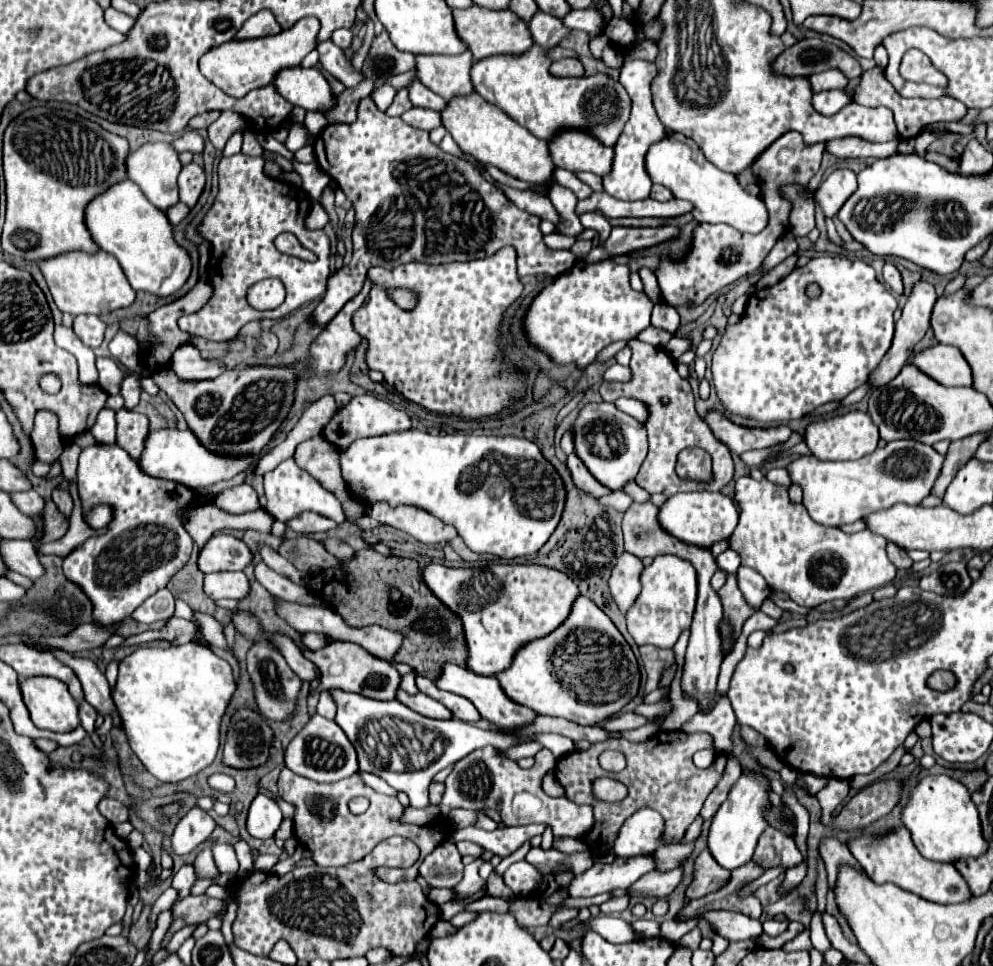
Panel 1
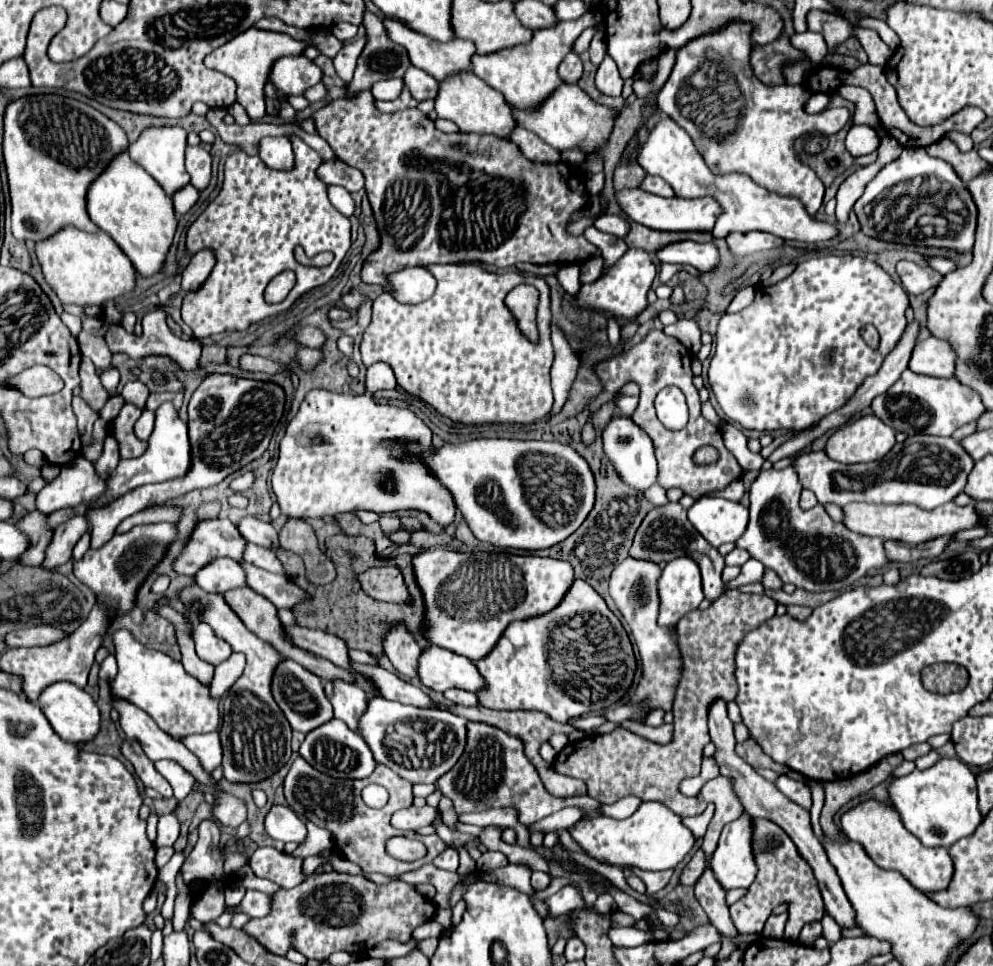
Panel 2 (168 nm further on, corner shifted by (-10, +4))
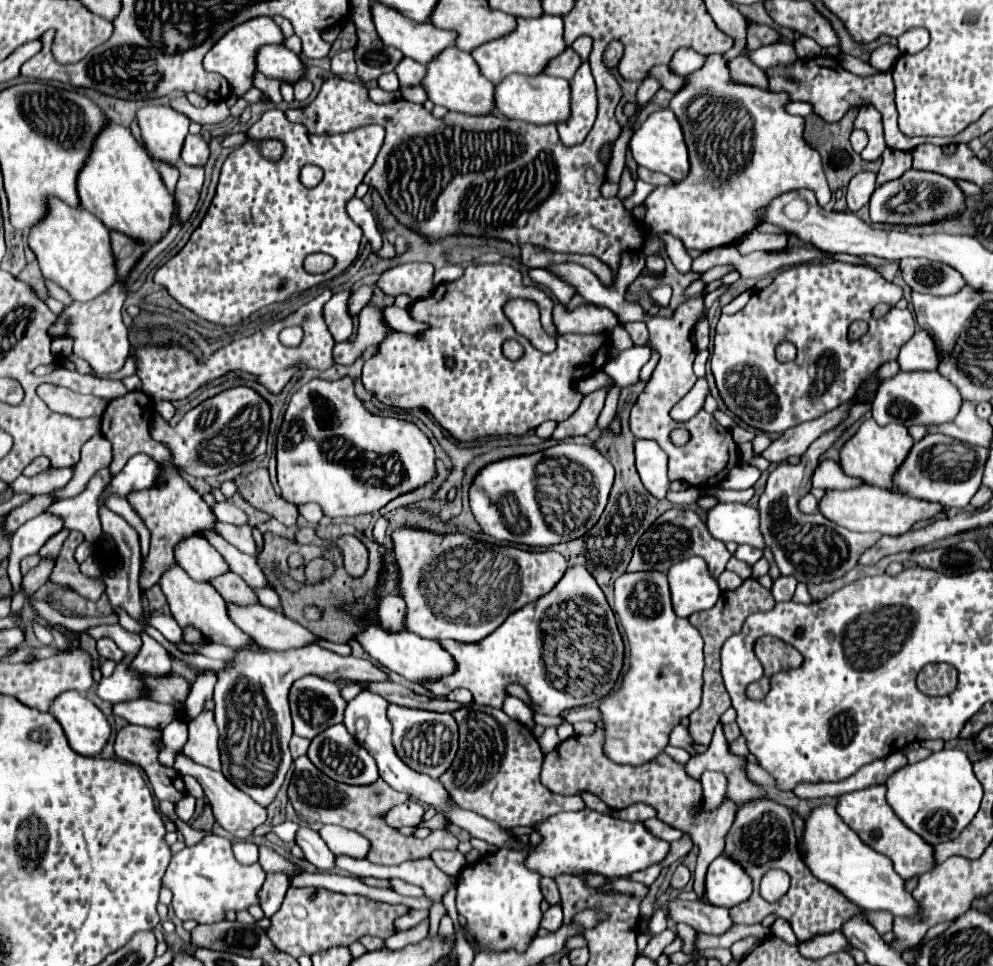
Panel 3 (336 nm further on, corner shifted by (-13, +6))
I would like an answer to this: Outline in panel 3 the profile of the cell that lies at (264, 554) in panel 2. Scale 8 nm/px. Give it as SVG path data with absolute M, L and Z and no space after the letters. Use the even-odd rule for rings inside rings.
M217 522L215 532L219 536L223 536L229 544L233 544L235 548L239 548L241 552L247 552L251 556L257 556L257 546L255 546L255 540L253 540L251 526L235 526L235 524Z

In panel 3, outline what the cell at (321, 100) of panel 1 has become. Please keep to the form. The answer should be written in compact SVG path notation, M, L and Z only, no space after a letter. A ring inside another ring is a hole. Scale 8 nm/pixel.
M283 44L261 46L255 54L255 66L265 76L273 76L281 82L297 82L303 76L303 62Z

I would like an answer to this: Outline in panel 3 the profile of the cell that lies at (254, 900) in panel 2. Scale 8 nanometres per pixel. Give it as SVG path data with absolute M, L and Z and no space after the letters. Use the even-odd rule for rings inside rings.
M281 872L267 874L267 880L259 892L261 908L267 918L271 918L277 912L277 908L281 906L281 900L283 900L289 884L291 884L291 878L287 874L281 874Z

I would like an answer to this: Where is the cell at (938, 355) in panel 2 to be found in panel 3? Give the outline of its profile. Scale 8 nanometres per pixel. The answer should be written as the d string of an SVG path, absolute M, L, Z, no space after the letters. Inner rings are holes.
M917 330L913 338L901 346L897 356L901 370L937 370L937 350L925 330Z

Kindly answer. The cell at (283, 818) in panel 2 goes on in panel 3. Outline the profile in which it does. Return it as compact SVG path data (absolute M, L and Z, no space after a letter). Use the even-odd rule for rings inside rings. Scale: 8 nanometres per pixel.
M301 826L297 832L297 844L303 848L305 858L323 872L329 872L335 868L335 854L327 848L327 844L321 840L321 836L311 830L309 826Z

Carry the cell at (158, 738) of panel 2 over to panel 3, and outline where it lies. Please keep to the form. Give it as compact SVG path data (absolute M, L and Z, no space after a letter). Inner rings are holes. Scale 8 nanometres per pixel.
M181 754L177 756L173 768L177 768L177 772L181 772L181 774L193 776L193 778L201 784L201 788L203 788L207 800L211 802L215 820L217 820L231 836L235 836L235 838L239 838L239 840L247 840L247 838L253 834L253 830L255 830L257 826L261 826L261 824L267 820L267 810L265 810L261 804L257 804L253 798L249 798L245 792L241 792L239 788L235 788L221 772L215 772L215 770L211 770L211 768L201 768L199 764L189 764L189 760L185 760Z

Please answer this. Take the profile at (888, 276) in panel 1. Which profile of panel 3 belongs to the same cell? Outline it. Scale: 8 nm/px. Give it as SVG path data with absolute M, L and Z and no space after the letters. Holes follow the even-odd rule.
M905 258L901 260L903 280L915 292L927 292L935 296L957 294L965 286L965 278L951 266L931 262L927 258Z

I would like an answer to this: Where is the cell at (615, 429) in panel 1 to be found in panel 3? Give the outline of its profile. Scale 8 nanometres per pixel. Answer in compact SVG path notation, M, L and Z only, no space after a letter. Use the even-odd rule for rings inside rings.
M637 440L635 458L637 458L637 472L641 476L643 486L655 498L663 500L669 490L665 452L661 452L661 448L657 444L653 444L653 440Z

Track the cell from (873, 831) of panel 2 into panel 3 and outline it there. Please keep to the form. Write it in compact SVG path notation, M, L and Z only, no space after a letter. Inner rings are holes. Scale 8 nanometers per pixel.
M875 784L851 794L839 796L837 802L837 814L843 818L847 826L853 828L853 832L875 852L887 856L893 862L893 870L903 878L909 880L913 876L925 874L933 868L933 848L921 840L913 830L909 830L893 812L893 808L885 800L885 786Z

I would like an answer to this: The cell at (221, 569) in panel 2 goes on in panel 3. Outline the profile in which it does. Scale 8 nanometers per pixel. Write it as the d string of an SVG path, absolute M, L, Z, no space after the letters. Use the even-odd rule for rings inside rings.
M187 536L175 546L175 562L195 580L209 582L213 576L229 572L223 556L201 536Z

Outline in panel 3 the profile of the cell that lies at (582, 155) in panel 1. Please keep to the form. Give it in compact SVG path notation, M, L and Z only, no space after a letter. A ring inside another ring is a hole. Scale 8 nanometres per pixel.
M509 74L495 86L493 100L497 112L507 118L525 120L533 124L535 116L535 124L557 124L565 120L565 116L569 116L569 82L547 74L537 74L537 76Z

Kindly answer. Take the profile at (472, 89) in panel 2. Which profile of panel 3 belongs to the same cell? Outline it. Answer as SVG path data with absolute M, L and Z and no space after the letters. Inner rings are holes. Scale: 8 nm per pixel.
M455 46L445 48L439 52L429 64L427 64L427 74L421 80L421 86L425 88L429 100L433 104L445 106L447 110L455 112L465 112L465 114L485 114L493 112L493 82L489 82L481 72L477 62L473 60L471 54L461 52Z

